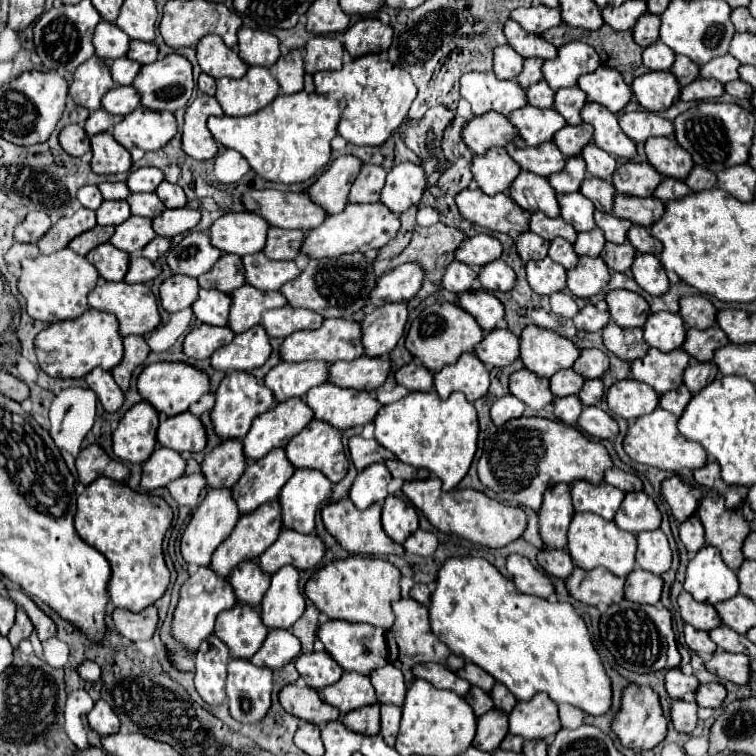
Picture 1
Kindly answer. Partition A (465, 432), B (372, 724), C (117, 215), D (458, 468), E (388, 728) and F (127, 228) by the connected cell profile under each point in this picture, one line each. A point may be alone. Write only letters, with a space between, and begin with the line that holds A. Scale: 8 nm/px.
A D
B
C
E
F

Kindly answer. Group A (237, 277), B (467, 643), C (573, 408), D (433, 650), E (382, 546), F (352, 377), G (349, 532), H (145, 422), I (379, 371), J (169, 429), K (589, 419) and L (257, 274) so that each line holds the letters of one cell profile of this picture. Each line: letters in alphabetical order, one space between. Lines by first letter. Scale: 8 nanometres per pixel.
A
B
C
D
E G
F I
H
J
K
L

